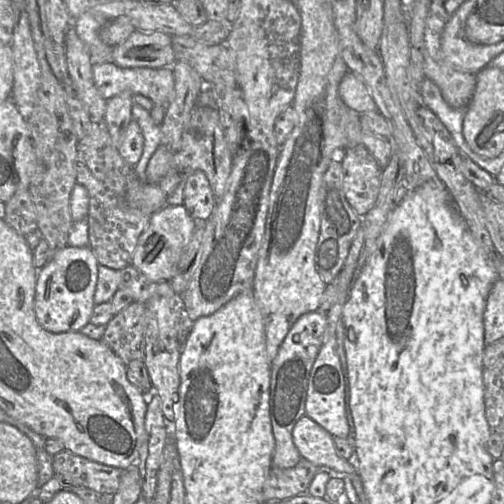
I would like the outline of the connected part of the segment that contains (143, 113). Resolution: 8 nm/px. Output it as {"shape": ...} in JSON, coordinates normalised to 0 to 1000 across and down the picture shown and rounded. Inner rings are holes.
{"shape":[[[272,206],[262,212],[262,232],[264,240],[276,246],[286,272],[284,304],[266,329],[266,339],[280,359],[294,361],[290,337],[298,315],[319,288],[319,258],[317,250],[306,244],[298,220]]]}

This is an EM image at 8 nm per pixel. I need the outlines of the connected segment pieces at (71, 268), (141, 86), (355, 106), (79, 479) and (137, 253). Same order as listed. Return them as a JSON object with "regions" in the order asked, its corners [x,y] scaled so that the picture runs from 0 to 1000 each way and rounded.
{"regions":[[[[133,486],[75,536],[67,615],[75,641],[93,657],[117,663],[159,657],[179,639],[194,556],[192,520],[181,492]]],[[[202,125],[185,127],[183,149],[190,175],[212,200],[246,181],[288,190],[308,210],[333,212],[345,196],[341,133],[240,135],[226,125]]],[[[698,141],[679,155],[671,183],[683,206],[708,224],[750,220],[728,173]]],[[[141,895],[103,905],[107,946],[145,962],[185,972],[196,982],[226,982],[238,962],[244,931],[198,921]]],[[[365,407],[325,409],[310,419],[274,472],[260,526],[300,558],[337,558],[351,544],[351,524],[361,496],[379,478],[391,442]]]]}

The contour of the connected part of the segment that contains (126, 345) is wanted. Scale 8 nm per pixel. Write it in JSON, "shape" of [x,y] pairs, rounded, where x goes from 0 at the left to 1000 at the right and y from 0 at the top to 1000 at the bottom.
{"shape":[[[264,597],[208,649],[200,673],[242,716],[254,724],[288,708],[288,607]]]}

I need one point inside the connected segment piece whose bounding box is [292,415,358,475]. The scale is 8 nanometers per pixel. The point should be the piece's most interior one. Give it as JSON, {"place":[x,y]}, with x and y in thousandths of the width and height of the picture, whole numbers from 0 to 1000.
{"place":[627,883]}

